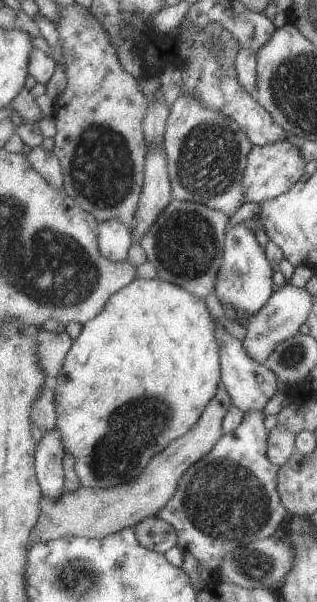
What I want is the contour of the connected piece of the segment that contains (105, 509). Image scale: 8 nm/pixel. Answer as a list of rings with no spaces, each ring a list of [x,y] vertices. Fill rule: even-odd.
[[[222,382],[216,398],[212,400],[211,406],[208,406],[200,422],[186,436],[178,438],[164,452],[158,454],[151,461],[151,466],[148,466],[148,469],[136,481],[114,488],[83,486],[82,490],[76,490],[76,492],[66,491],[60,498],[48,498],[45,495],[42,502],[42,517],[34,530],[33,544],[42,540],[51,542],[66,536],[104,539],[120,530],[138,526],[148,518],[159,516],[178,493],[181,478],[186,476],[198,462],[211,454],[220,440],[224,438],[224,422],[232,406],[228,386]]]

